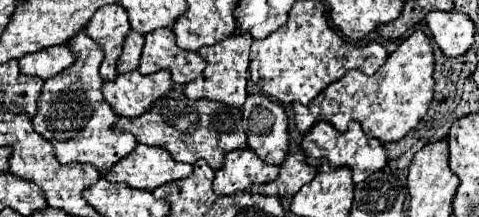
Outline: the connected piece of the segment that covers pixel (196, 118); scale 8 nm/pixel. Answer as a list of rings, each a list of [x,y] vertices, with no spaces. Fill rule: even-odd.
[[[175,88],[163,98],[157,98],[151,104],[151,110],[147,110],[139,118],[119,118],[113,130],[131,132],[141,144],[161,146],[177,162],[195,164],[197,160],[205,160],[213,170],[223,166],[223,156],[229,150],[247,146],[247,134],[241,126],[241,110],[233,110],[231,106],[227,106],[225,112],[223,102],[203,98],[189,100],[181,90]]]

